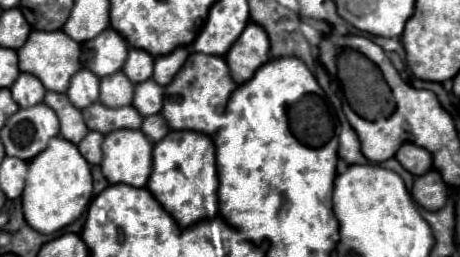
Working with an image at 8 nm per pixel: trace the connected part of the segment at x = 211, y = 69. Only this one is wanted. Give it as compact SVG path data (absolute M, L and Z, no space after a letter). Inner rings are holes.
M193 52L185 68L173 78L169 86L165 86L165 104L161 114L173 130L195 130L211 136L219 130L219 120L225 112L225 104L235 88L237 84L229 76L225 58Z

